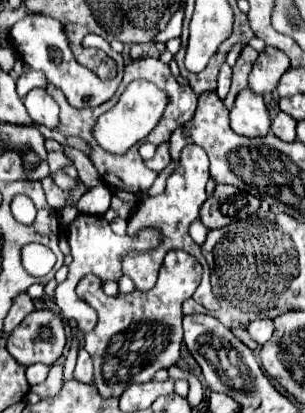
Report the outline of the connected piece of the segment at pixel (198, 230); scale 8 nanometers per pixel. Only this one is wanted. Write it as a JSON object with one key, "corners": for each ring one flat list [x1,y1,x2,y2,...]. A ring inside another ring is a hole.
{"corners":[[197,219,197,221,193,221,191,223,191,227,189,227,189,235,191,235,191,239,197,243,197,245,203,245,203,241,205,241,205,237,207,237,207,227,203,227,203,223]]}

